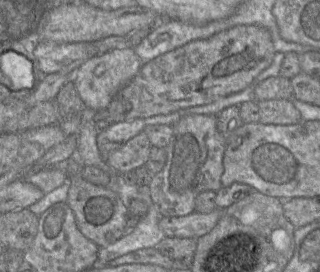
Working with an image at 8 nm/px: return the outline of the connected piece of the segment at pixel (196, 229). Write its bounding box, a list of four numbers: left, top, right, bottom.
[159,208,221,239]

